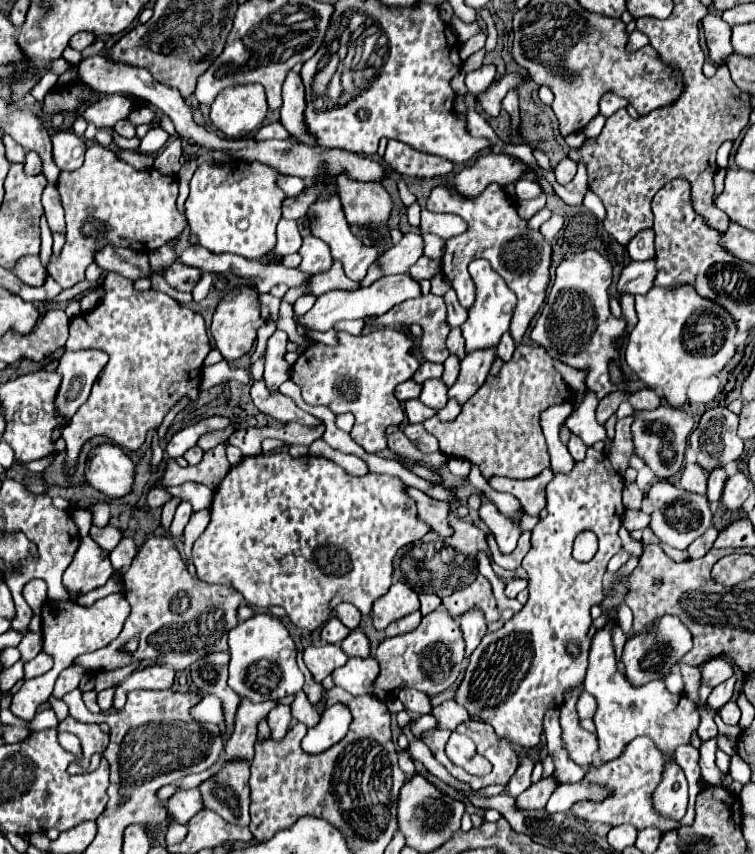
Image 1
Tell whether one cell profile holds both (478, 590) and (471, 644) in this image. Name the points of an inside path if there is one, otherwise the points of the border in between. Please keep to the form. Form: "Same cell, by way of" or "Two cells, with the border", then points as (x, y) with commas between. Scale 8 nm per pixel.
Two cells, with the border (458, 620), (465, 613), (478, 609), (482, 612), (482, 616), (486, 619), (487, 624)

